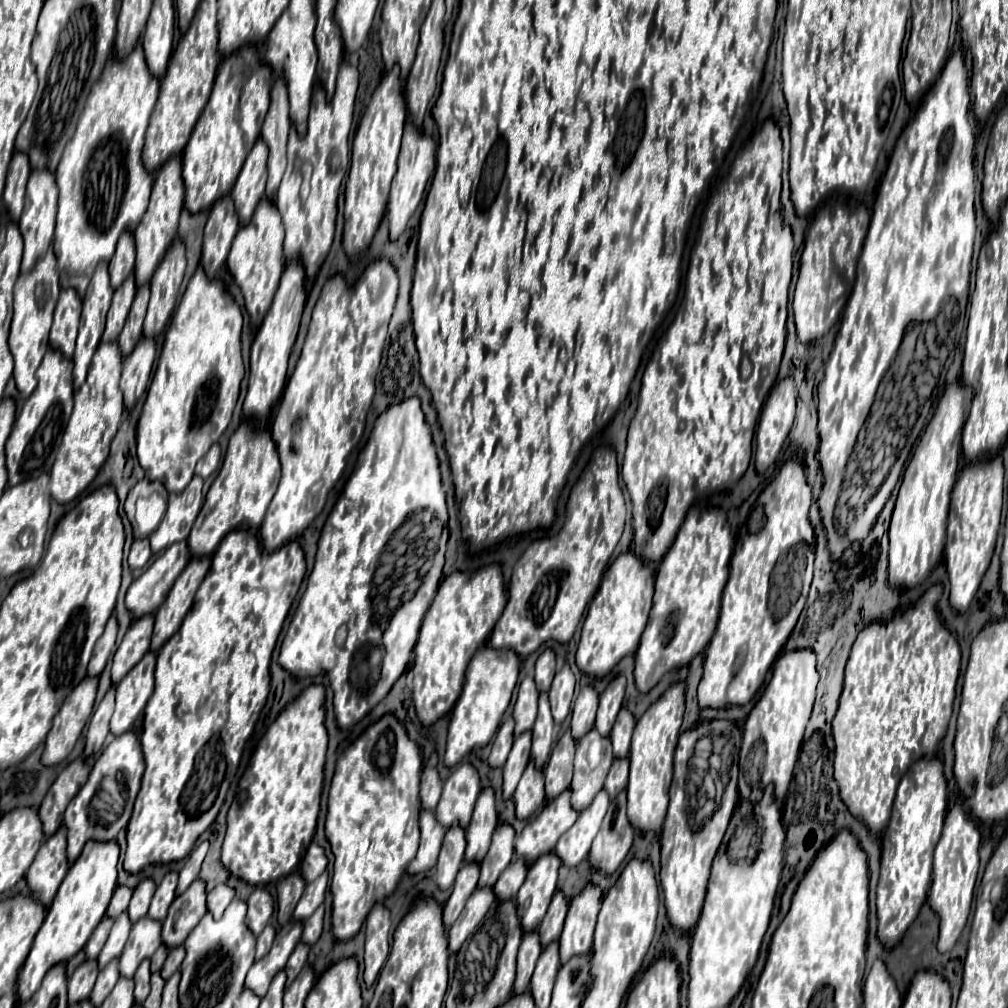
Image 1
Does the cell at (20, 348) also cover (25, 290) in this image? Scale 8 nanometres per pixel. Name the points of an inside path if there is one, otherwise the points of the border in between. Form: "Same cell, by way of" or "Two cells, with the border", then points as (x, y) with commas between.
Same cell, by way of (26, 346), (16, 336)

